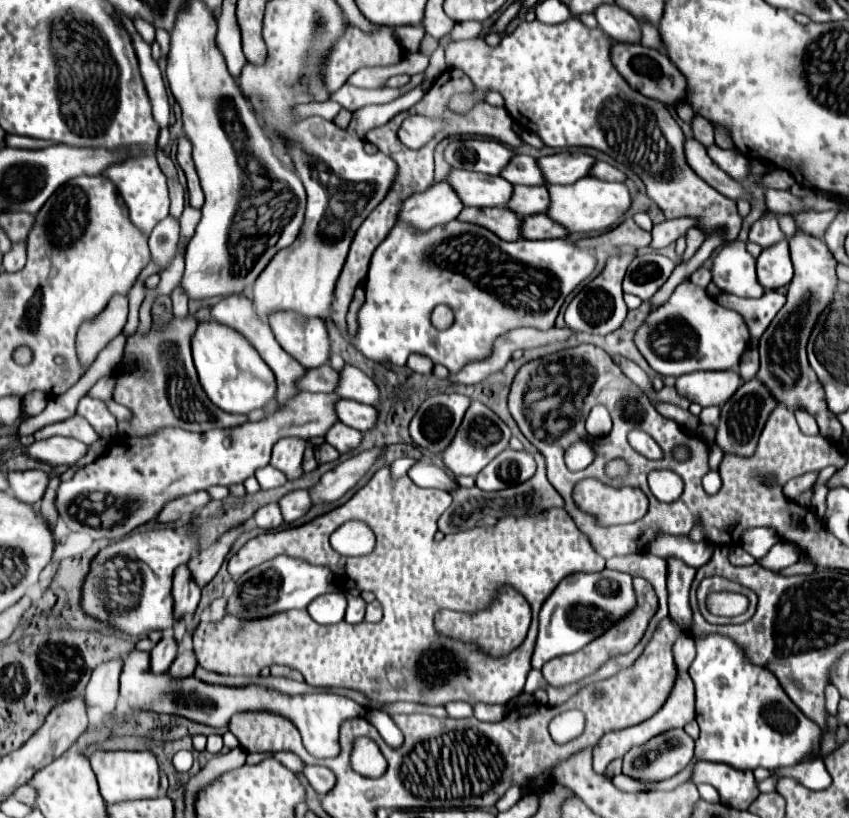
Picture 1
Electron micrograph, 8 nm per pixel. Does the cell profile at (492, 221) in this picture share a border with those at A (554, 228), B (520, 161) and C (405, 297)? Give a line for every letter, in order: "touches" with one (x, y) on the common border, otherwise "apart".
A: touches (521, 228)
B: apart
C: touches (489, 230)

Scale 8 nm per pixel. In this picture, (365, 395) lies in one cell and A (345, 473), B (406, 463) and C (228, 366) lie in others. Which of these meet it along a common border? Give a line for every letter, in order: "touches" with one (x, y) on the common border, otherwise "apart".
A: apart
B: apart
C: apart

